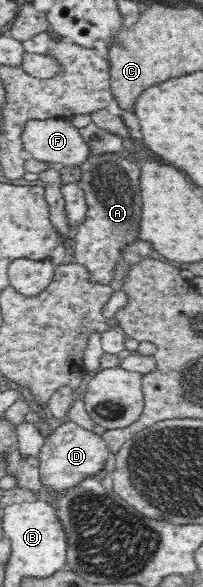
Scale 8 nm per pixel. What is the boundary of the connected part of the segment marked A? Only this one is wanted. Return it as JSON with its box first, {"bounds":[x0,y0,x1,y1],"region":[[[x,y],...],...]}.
{"bounds":[74,153,143,285],"region":[[[118,153],[90,155],[81,170],[77,185],[85,192],[88,210],[74,236],[74,261],[92,271],[93,282],[107,285],[114,280],[124,250],[128,245],[140,241],[139,222],[143,209],[140,182],[143,180],[143,170],[137,163]]]}

